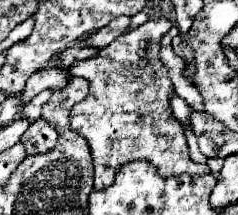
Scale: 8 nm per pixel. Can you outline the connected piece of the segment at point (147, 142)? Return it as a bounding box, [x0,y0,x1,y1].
[69,16,211,190]

